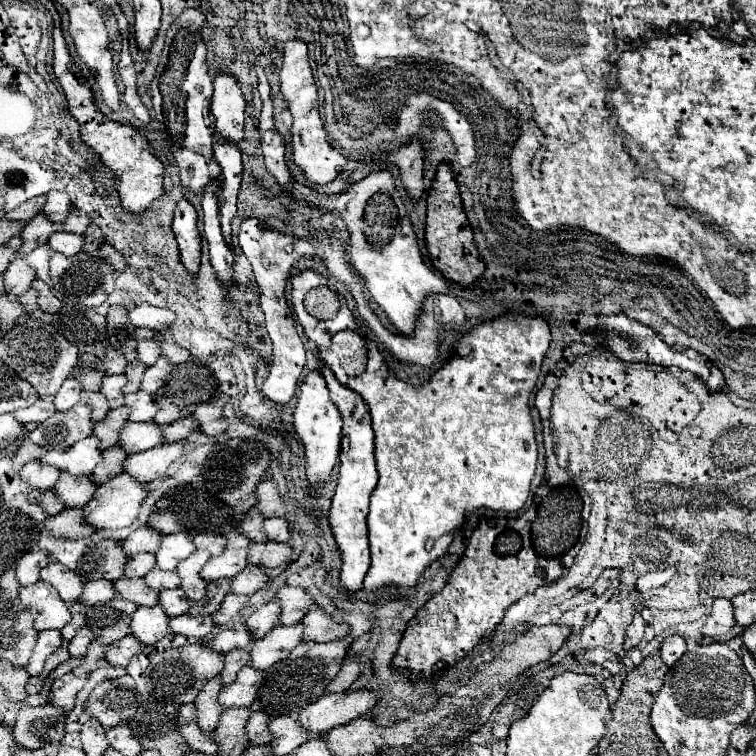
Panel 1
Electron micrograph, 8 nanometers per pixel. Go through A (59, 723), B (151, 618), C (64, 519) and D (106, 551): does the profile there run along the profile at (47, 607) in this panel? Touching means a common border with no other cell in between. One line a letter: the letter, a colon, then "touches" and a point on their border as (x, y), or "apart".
A: apart
B: apart
C: apart
D: apart

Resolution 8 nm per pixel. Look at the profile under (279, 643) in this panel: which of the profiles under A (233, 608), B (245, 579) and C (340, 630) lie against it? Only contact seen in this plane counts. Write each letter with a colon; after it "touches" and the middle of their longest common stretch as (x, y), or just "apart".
A: apart
B: apart
C: touches (304, 631)

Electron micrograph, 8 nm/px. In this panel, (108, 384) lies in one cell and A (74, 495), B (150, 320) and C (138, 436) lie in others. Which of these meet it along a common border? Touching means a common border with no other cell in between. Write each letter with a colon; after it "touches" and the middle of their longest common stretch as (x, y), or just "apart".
A: apart
B: apart
C: apart

